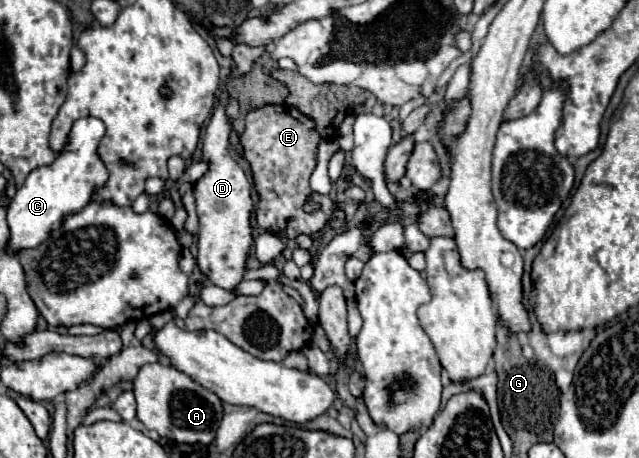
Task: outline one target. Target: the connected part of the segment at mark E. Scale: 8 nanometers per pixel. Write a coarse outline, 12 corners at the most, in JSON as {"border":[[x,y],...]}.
{"border":[[292,106],[248,112],[240,136],[258,226],[296,238],[344,218],[306,212],[320,134]]}

